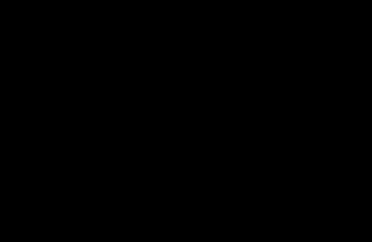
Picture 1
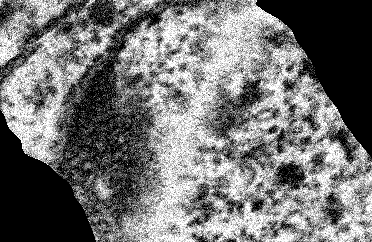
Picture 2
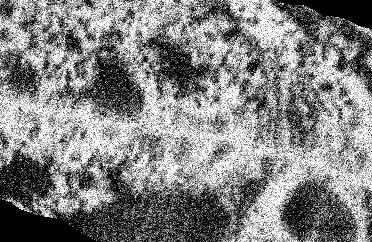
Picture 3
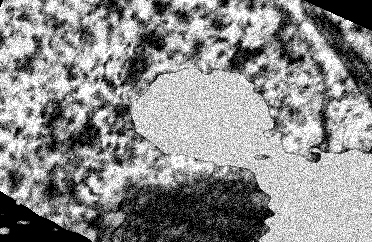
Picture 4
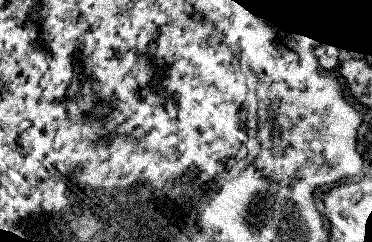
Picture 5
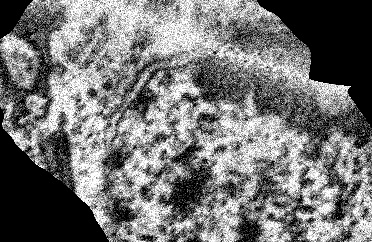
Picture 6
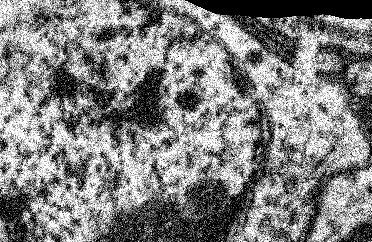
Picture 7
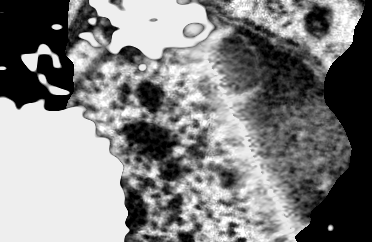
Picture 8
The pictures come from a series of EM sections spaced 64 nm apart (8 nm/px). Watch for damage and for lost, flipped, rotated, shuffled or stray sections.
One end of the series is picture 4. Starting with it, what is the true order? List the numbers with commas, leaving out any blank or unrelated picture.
4, 2, 7, 8, 6, 5, 3

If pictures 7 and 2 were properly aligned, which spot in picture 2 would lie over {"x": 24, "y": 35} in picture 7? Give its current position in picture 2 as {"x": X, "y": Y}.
{"x": 348, "y": 190}

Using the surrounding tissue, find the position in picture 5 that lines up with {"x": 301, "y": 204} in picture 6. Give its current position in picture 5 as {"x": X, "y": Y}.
{"x": 53, "y": 124}

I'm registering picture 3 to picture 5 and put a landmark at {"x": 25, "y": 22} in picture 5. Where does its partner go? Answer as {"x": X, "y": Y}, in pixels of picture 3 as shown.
{"x": 51, "y": 12}

